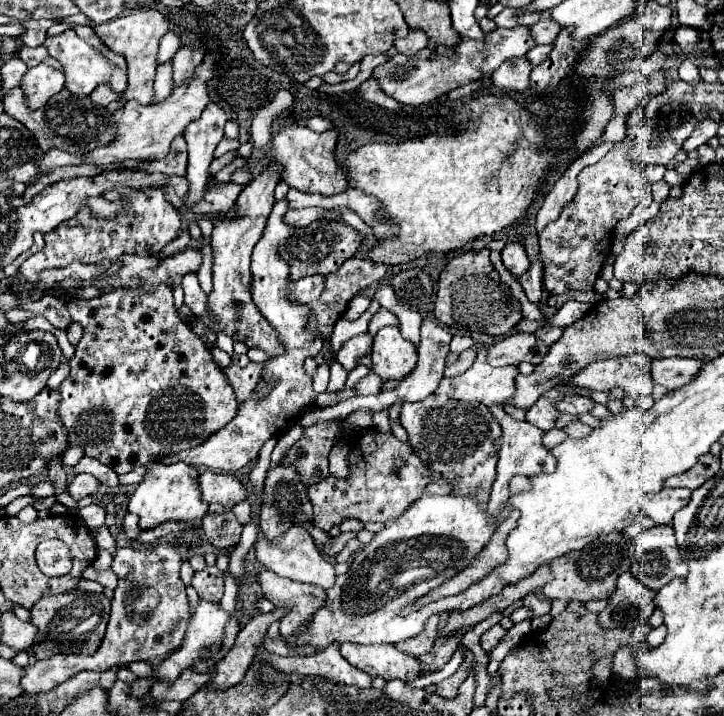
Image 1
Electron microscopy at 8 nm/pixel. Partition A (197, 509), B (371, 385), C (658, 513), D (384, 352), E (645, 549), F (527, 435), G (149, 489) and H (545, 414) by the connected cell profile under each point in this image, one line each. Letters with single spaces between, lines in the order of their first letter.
A G
B
C
D
E
F
H

